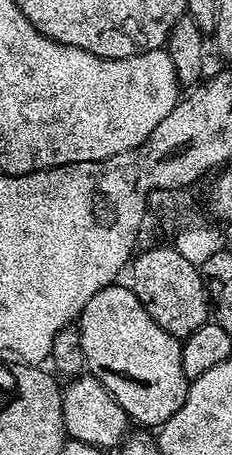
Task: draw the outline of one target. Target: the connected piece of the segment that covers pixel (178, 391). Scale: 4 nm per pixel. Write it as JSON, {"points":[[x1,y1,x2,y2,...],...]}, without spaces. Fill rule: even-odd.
{"points":[[113,284,102,288,102,292,94,292,90,296,90,304,80,313,78,329,80,332,80,343,84,353,84,365,87,373,98,379,110,392,110,396,127,413,133,423,141,422,141,427,159,428,163,426,182,404,188,395,190,380,182,372,182,342,166,332,142,308,136,293,127,285]]}

